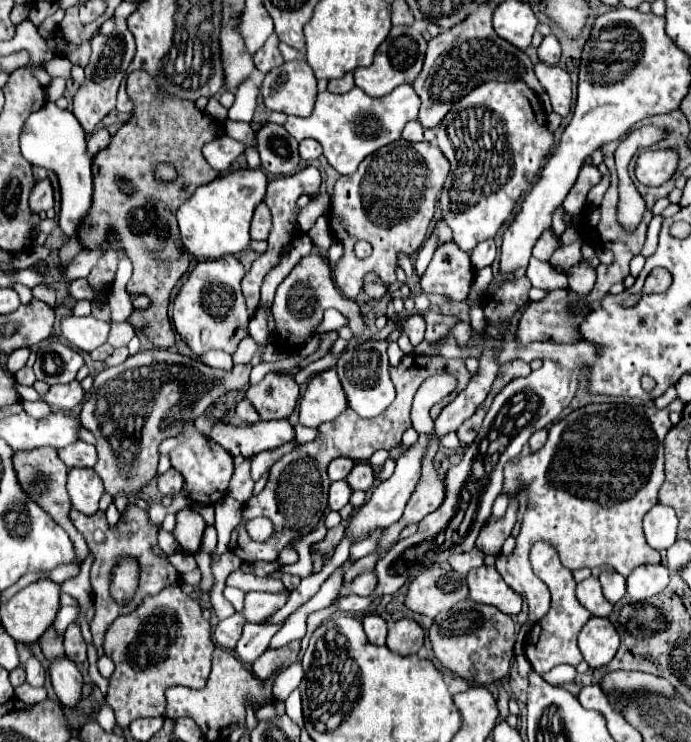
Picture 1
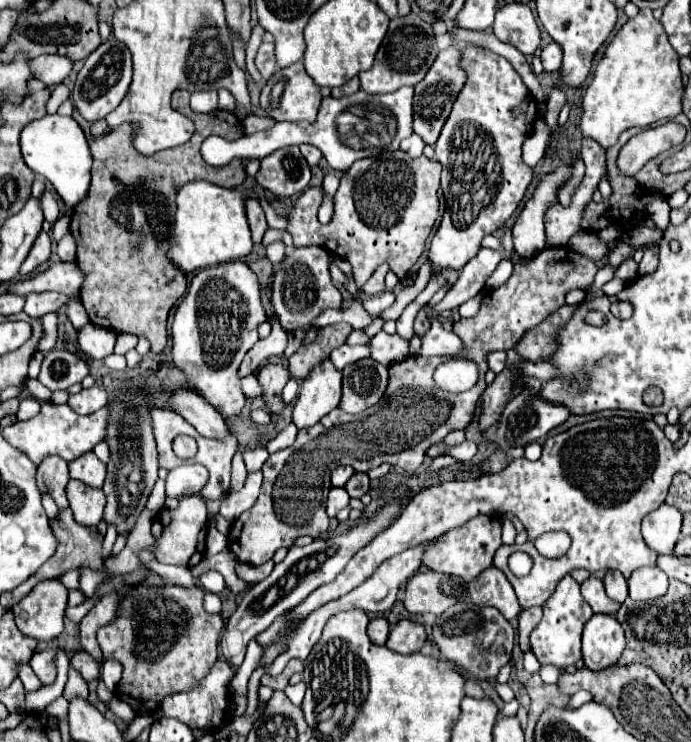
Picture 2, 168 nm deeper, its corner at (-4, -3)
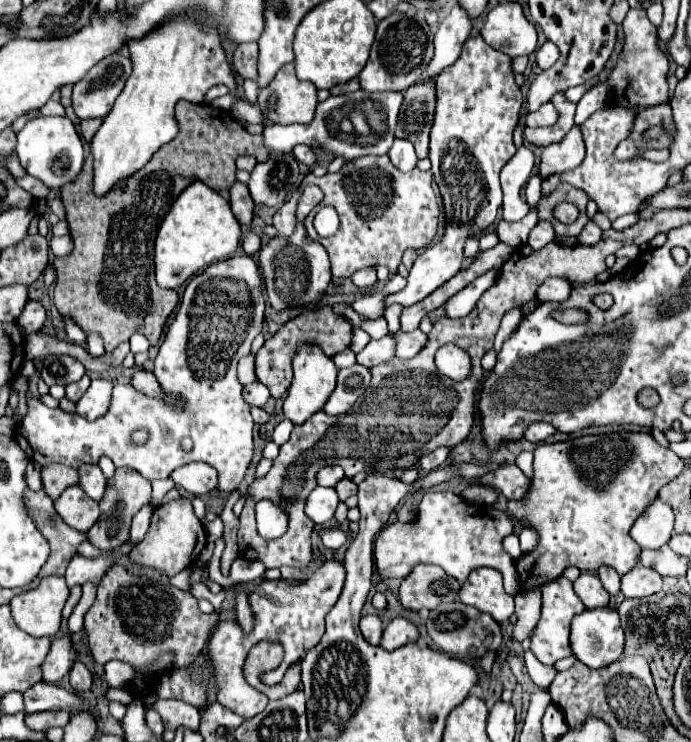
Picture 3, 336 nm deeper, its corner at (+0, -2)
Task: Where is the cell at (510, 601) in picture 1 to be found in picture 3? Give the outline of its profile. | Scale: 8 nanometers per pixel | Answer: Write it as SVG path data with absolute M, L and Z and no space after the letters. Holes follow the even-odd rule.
M479 568L473 570L467 582L461 586L461 602L475 606L481 612L491 614L497 622L505 622L513 614L513 596L503 588L503 580L497 570Z

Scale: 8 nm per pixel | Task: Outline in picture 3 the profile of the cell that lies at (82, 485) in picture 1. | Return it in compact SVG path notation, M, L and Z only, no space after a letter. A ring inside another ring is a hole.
M69 486L59 500L55 500L55 510L71 528L79 532L87 532L101 514L99 504L91 500L79 486Z

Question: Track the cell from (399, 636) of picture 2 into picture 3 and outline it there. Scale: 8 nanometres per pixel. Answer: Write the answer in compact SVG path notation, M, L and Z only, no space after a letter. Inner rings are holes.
M395 618L387 624L387 628L383 630L383 638L381 638L381 646L385 650L397 650L405 644L411 644L419 638L419 630L413 622L405 620L405 618Z

